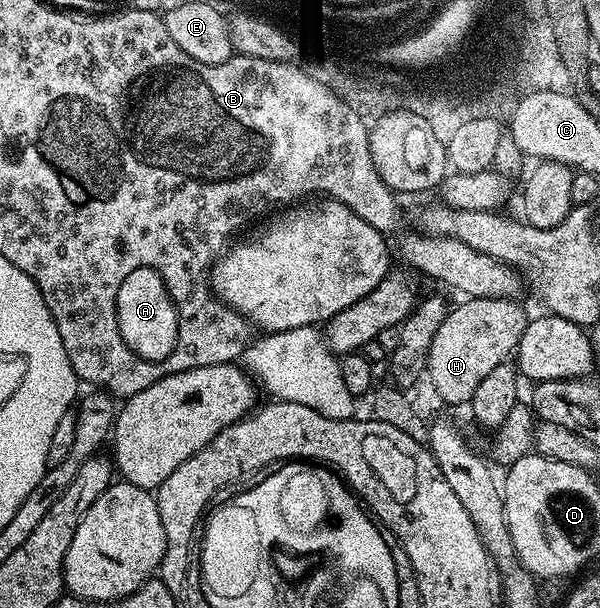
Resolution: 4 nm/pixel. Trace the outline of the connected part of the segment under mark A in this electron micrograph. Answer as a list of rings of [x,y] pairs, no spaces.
[[[141,267],[124,277],[117,290],[117,324],[125,344],[144,360],[162,362],[175,351],[178,344],[177,304],[158,271]]]

